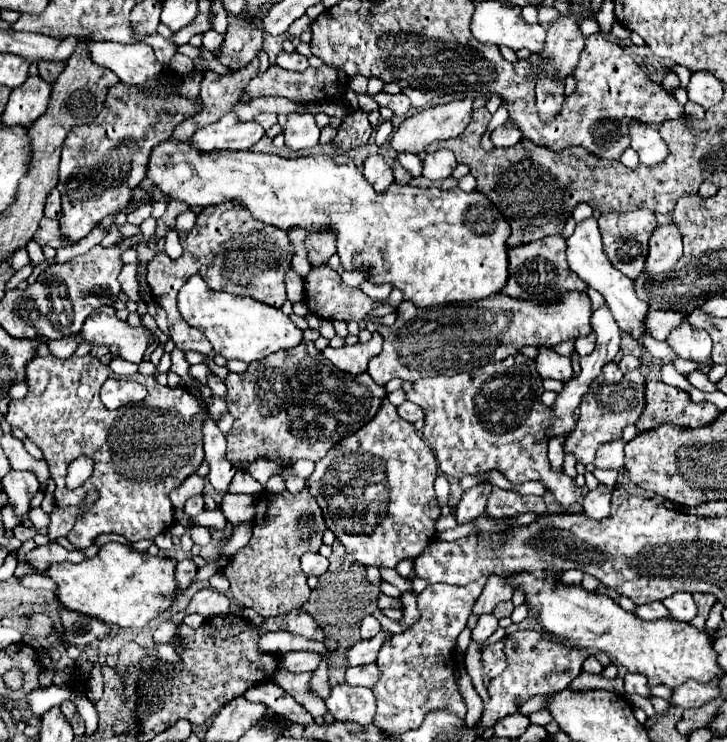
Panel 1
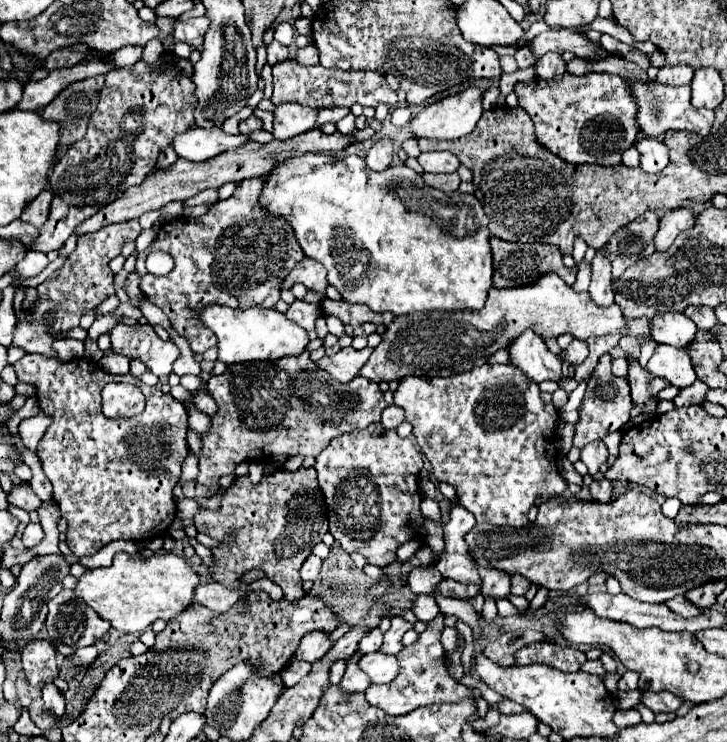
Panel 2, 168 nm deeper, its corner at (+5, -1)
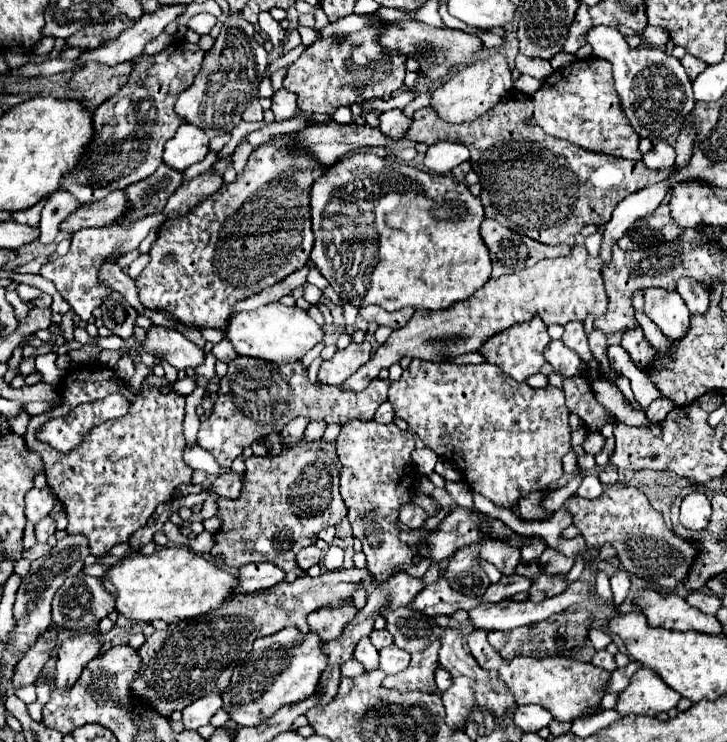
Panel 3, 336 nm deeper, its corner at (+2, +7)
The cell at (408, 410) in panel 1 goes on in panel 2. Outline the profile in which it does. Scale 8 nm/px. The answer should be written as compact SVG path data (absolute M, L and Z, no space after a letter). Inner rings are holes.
M387 406L387 408L383 410L381 422L383 422L385 428L397 428L403 420L405 420L405 412L403 412L399 406Z

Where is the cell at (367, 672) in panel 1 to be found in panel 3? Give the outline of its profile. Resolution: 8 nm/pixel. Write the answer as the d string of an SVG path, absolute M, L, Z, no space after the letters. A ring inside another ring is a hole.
M386 646L380 650L380 668L386 674L398 674L402 670L406 670L410 664L410 654L400 650L398 646Z

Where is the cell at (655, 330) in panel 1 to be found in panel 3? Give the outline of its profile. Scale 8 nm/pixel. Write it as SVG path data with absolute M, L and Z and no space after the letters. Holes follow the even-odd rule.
M574 244L570 256L566 258L542 260L532 268L524 268L516 274L490 278L486 286L482 286L474 296L470 296L470 302L464 300L438 312L416 312L410 322L404 328L394 330L390 338L372 354L370 362L358 368L358 372L354 372L350 378L346 378L340 388L352 392L364 390L370 380L376 378L380 368L388 368L404 356L444 362L444 358L448 356L478 352L478 348L490 336L502 332L502 328L508 328L512 324L528 322L534 314L538 314L546 326L566 324L570 320L586 320L588 314L598 318L606 314L608 306L600 268L600 258L590 256L584 244Z

